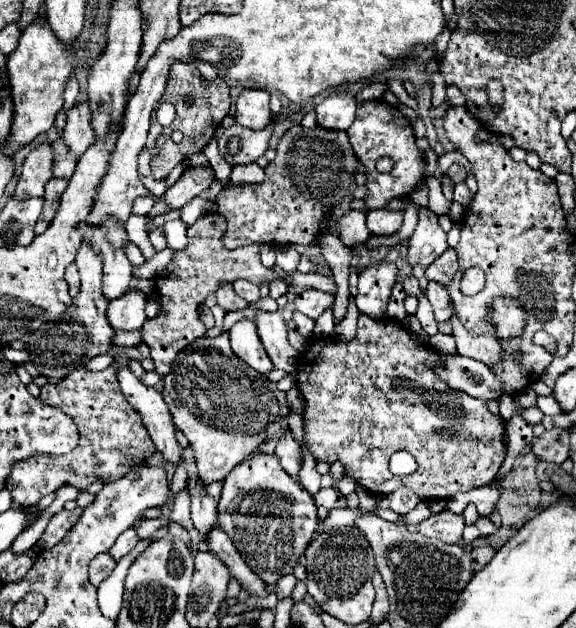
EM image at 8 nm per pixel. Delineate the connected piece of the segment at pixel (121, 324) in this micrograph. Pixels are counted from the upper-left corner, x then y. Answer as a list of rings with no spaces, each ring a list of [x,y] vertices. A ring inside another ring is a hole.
[[[129,290],[117,302],[109,302],[109,308],[107,308],[109,326],[113,330],[141,330],[147,318],[145,302],[147,302],[147,296],[137,290]]]

